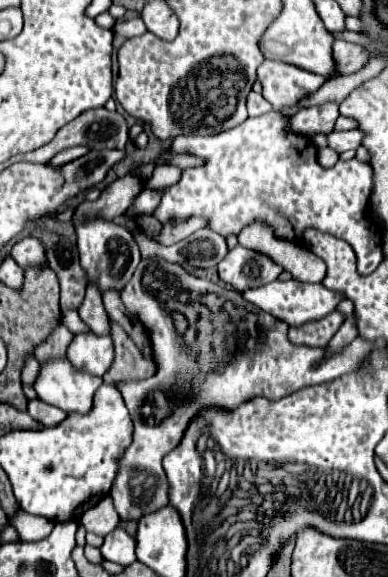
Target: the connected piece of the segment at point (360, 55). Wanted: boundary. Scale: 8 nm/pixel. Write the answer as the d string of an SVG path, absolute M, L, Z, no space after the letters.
M336 40L332 50L334 50L334 58L336 58L336 64L338 64L338 74L340 76L358 72L370 60L368 50L364 50L358 44L350 44L346 40Z

